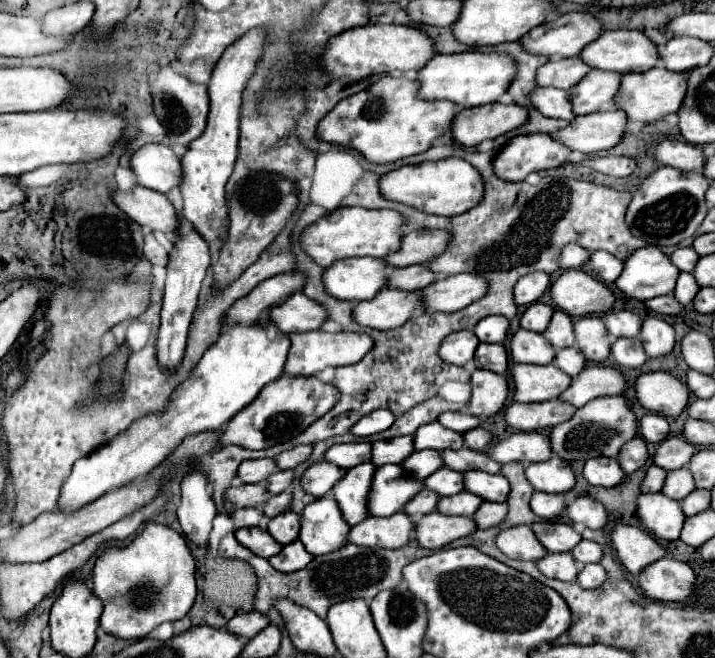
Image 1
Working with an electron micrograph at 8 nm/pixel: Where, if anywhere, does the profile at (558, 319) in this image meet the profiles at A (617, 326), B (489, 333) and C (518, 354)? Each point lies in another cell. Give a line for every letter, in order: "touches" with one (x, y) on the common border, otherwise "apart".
A: apart
B: apart
C: touches (548, 342)

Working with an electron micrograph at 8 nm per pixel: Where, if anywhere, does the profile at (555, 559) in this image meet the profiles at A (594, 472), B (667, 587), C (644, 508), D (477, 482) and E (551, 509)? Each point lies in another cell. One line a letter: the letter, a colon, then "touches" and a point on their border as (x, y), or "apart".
A: apart
B: apart
C: apart
D: apart
E: apart

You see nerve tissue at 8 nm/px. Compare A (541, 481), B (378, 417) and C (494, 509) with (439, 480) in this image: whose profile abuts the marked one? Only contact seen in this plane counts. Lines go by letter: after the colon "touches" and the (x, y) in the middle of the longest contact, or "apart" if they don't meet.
A: apart
B: apart
C: apart

